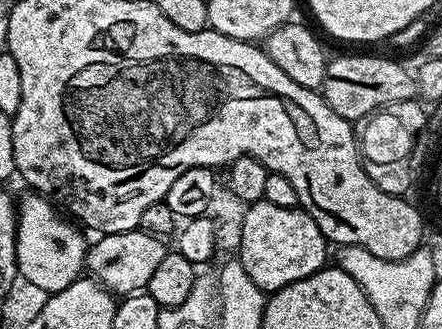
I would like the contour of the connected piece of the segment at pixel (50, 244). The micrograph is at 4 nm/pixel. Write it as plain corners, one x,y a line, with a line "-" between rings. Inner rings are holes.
34,191
28,194
28,197
24,201
20,200
17,205
19,210
17,235
19,275
43,288
47,294
60,293
65,287
69,287
69,283
80,280
87,264
89,241
79,234
80,226
68,220
48,198

